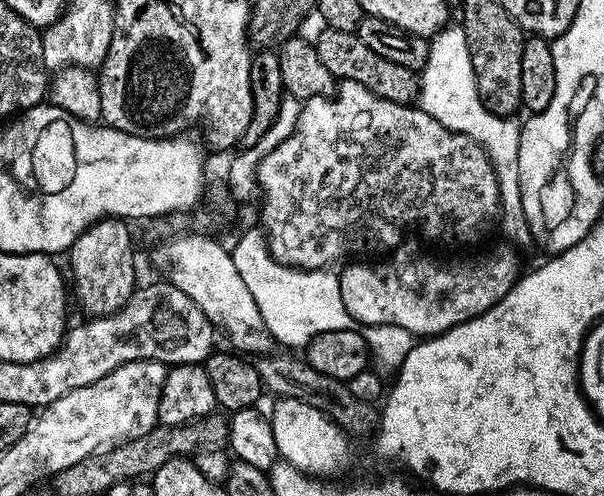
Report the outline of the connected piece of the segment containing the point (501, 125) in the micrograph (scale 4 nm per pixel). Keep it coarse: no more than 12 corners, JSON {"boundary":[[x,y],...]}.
{"boundary":[[465,30],[430,39],[421,110],[479,142],[504,239],[535,239],[519,184],[520,123],[478,94]]}

